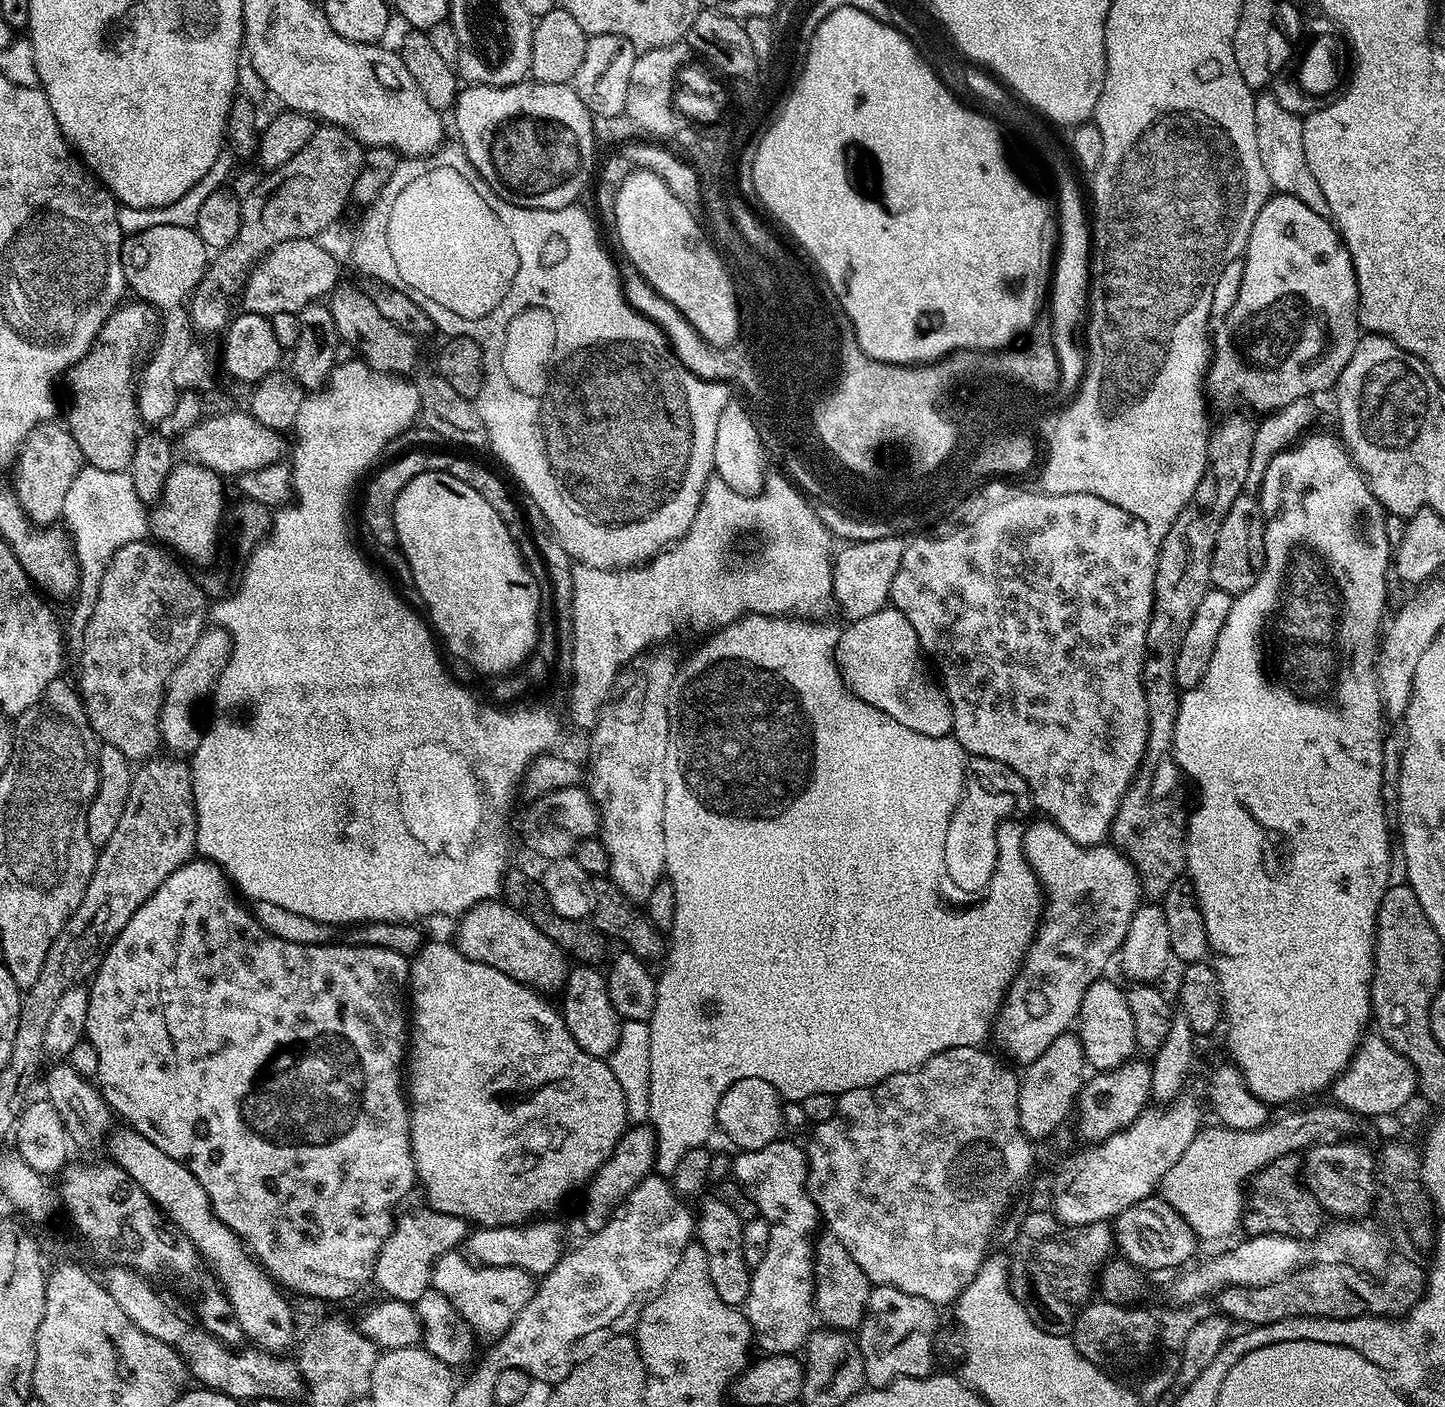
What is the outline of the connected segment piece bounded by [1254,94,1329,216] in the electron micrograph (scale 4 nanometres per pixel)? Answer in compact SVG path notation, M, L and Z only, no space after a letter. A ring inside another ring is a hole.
M1260 94L1256 96L1254 122L1258 130L1258 150L1262 154L1262 166L1266 166L1266 174L1270 174L1273 189L1285 196L1298 198L1306 202L1310 210L1328 216L1326 194L1322 194L1314 174L1310 174L1310 166L1306 166L1306 150L1302 150L1303 119L1279 104L1275 95Z

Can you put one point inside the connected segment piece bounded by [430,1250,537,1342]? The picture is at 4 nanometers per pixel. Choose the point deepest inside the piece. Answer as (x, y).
(488, 1297)

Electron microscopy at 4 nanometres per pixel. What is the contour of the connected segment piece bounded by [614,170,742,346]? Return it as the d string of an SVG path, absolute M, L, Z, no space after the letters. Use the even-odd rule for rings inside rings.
M637 170L622 182L616 192L614 230L625 258L632 263L631 267L644 276L646 282L650 282L650 286L662 294L662 298L674 302L676 309L696 327L702 338L717 346L731 344L737 339L736 331L739 333L742 328L742 308L735 294L733 277L730 272L720 272L719 258L712 256L713 253L706 246L709 237L701 221L691 216L684 201L659 171Z

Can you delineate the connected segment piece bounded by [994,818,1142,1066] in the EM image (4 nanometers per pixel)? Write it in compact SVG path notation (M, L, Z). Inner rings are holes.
M1040 818L1037 824L1027 825L1024 828L1024 839L1030 842L1032 869L1046 893L1046 903L1036 936L1028 947L1024 961L1020 963L1020 969L1016 971L1014 990L1004 995L1004 1002L994 1021L994 1036L1000 1039L1001 1046L1020 1063L1020 1066L1034 1062L1034 1058L1038 1058L1038 1054L1042 1054L1046 1051L1046 1046L1054 1042L1054 1038L1069 1031L1077 1023L1086 990L1095 980L1101 979L1107 973L1104 971L1107 970L1108 963L1111 960L1113 963L1120 945L1126 938L1130 918L1142 903L1140 873L1127 858L1121 859L1120 888L1110 889L1108 896L1104 893L1104 887L1108 884L1108 855L1114 852L1111 843L1091 846L1075 844L1047 818Z

